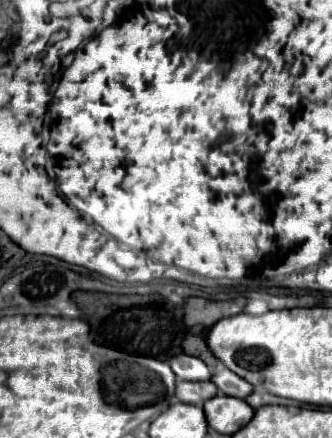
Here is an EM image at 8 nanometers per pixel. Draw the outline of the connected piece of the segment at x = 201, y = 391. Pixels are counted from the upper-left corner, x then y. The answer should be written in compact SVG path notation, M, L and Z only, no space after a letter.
M177 383L177 397L183 403L203 405L207 399L217 395L217 387L213 383Z

